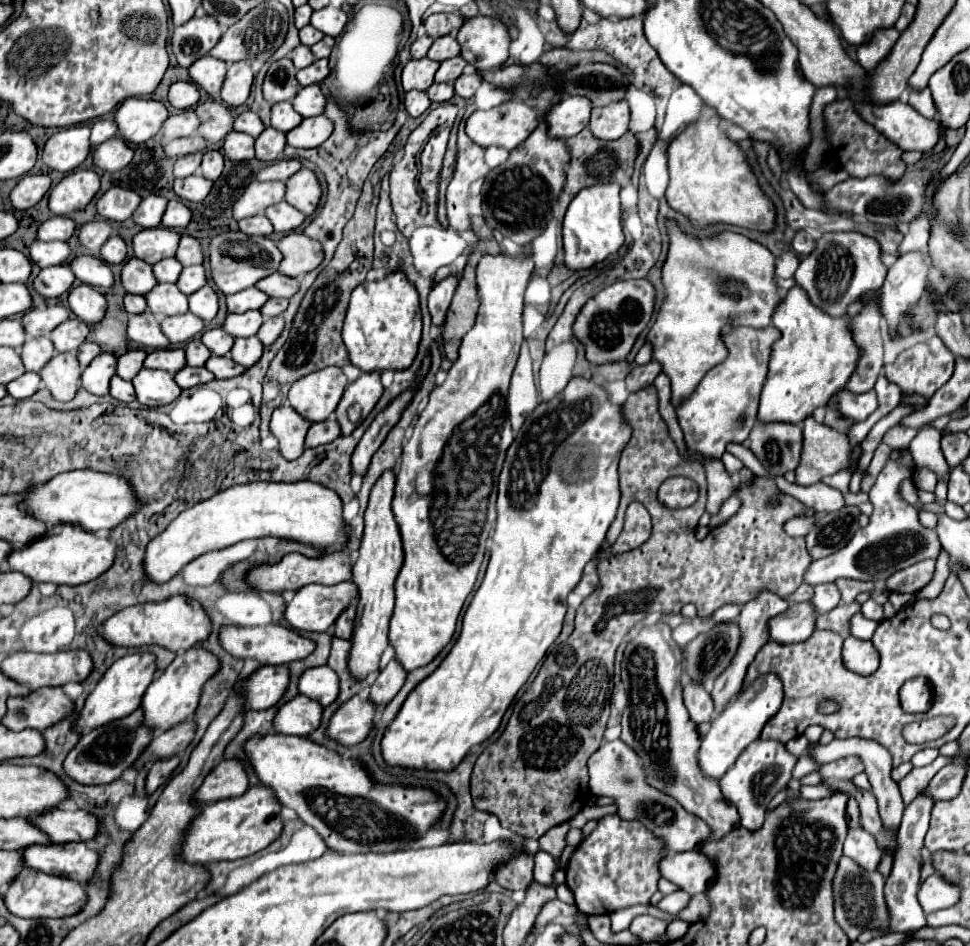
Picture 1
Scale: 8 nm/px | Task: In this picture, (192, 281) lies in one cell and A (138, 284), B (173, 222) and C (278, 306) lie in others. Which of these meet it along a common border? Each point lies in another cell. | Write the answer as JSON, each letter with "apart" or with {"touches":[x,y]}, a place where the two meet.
{"A":"apart","B":"apart","C":"apart"}

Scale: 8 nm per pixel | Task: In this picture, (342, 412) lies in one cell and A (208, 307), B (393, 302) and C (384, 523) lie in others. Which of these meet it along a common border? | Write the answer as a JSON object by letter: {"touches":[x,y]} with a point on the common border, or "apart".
{"A":"apart","B":{"touches":[371,372]},"C":"apart"}

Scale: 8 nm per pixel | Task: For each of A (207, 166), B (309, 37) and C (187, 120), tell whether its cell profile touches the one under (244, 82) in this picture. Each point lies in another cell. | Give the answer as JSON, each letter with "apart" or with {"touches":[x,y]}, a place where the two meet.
{"A":"apart","B":"apart","C":"apart"}

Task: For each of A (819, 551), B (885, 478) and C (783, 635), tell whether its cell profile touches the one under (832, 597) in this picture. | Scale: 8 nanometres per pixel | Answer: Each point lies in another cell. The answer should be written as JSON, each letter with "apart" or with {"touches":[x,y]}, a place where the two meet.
{"A":"apart","B":{"touches":[824,583]},"C":{"touches":[813,608]}}

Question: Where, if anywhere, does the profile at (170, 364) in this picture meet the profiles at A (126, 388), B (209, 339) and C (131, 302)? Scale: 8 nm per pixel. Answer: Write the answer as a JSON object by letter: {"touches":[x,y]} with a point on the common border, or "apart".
{"A":"apart","B":"apart","C":"apart"}

